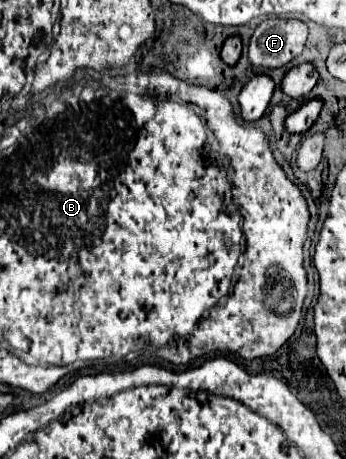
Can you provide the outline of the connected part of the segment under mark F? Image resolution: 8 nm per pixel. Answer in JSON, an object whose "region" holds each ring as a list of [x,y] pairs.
{"region":[[[264,19],[250,39],[248,59],[254,67],[282,67],[302,55],[306,37],[308,27],[302,21]]]}

